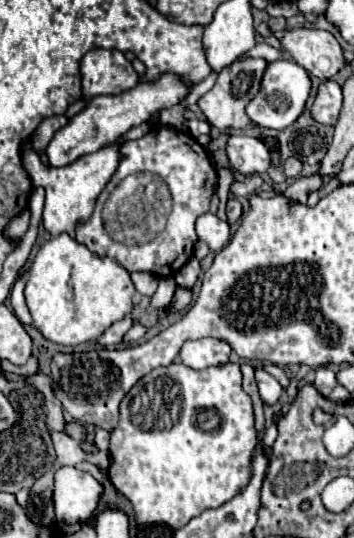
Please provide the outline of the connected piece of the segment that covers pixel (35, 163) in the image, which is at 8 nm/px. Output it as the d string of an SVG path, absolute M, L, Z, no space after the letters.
M120 142L108 144L98 152L86 154L64 168L46 168L32 148L24 150L24 166L28 166L28 174L32 174L32 184L46 188L46 202L42 212L42 224L46 232L50 232L52 236L58 236L62 232L70 234L72 238L76 236L78 224L84 224L92 216L98 194L102 192L102 188L106 186L106 182L110 180L110 176L118 166L120 160L118 148Z

